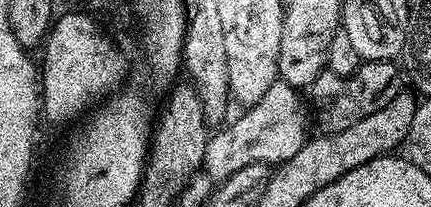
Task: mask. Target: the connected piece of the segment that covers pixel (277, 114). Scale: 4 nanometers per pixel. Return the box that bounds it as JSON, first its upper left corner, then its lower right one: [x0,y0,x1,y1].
[202,79,309,183]

